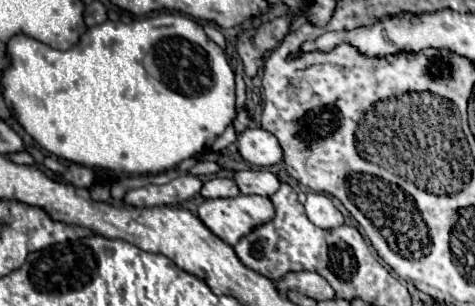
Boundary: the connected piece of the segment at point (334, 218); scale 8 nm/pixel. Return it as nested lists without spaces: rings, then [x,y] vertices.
[[[308,193],[304,207],[308,219],[320,229],[336,229],[344,225],[344,215],[334,207],[334,203],[324,193]]]

